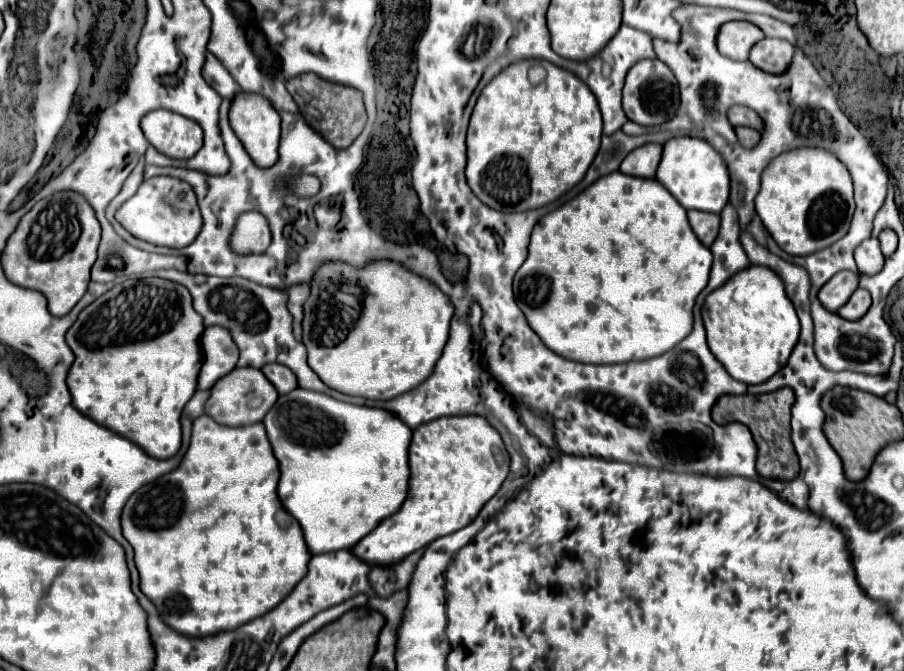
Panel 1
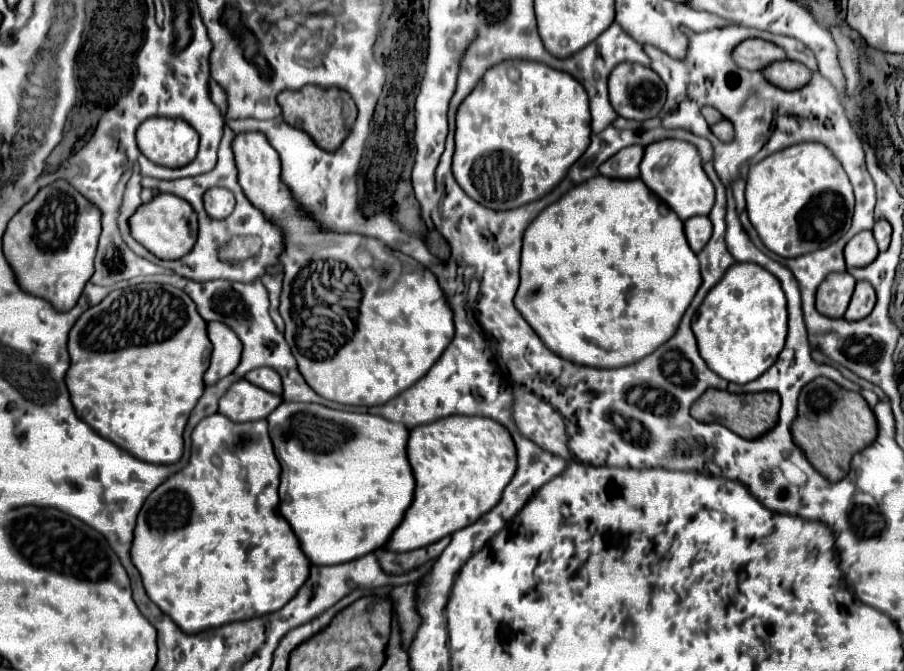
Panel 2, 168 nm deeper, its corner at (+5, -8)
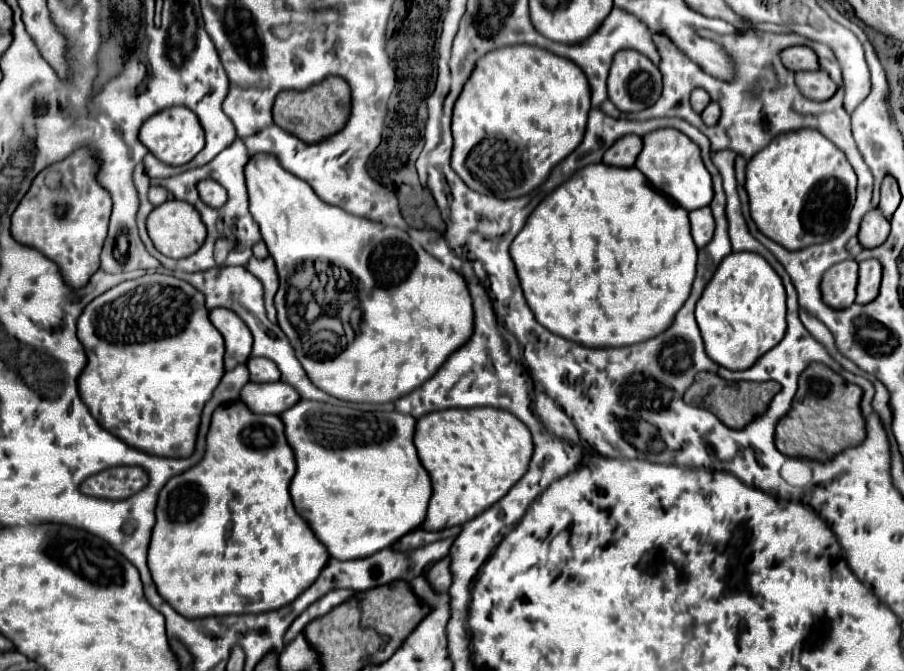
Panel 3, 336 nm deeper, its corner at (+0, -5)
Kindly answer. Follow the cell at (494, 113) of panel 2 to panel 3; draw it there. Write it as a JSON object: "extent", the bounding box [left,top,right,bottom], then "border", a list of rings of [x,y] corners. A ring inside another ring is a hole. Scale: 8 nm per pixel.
{"extent":[452,45,590,199],"border":[[[534,45],[500,47],[480,57],[454,103],[452,169],[474,191],[500,199],[530,193],[582,141],[590,111],[586,75],[570,59]]]}

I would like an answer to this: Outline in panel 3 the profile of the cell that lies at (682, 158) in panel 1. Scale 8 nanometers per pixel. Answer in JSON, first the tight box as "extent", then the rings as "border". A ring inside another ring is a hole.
{"extent":[636,129,712,211],"border":[[[658,129],[650,131],[642,137],[644,147],[636,159],[636,169],[640,169],[646,179],[664,195],[670,195],[678,205],[682,205],[686,211],[706,207],[712,201],[712,179],[710,173],[706,171],[702,157],[700,157],[700,147],[686,137],[678,129]]]}

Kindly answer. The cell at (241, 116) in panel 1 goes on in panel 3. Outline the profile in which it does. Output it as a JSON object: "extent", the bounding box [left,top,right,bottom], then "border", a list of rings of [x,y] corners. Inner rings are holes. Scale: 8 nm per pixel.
{"extent":[246,155,474,403],"border":[[[258,155],[248,161],[246,185],[250,213],[260,225],[262,239],[280,277],[280,289],[274,297],[278,325],[290,339],[296,359],[304,367],[308,379],[318,389],[352,403],[396,401],[426,383],[442,363],[470,339],[474,331],[474,311],[464,277],[426,253],[404,229],[350,215],[340,207],[320,201],[306,181],[282,169],[278,159],[270,155]],[[318,259],[346,269],[358,281],[358,309],[292,309],[292,299],[298,295],[298,291],[292,291],[296,267],[304,265],[304,261]]]}

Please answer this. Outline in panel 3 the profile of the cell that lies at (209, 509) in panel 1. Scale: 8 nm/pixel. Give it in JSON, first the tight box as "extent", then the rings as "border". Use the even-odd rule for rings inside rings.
{"extent":[148,401,330,619],"border":[[[242,401],[224,403],[214,411],[210,431],[208,431],[208,437],[206,437],[206,455],[204,455],[204,459],[198,465],[194,465],[192,469],[172,477],[164,485],[164,489],[160,491],[160,499],[158,499],[158,507],[156,507],[156,525],[154,525],[152,543],[150,543],[150,549],[148,549],[148,567],[150,567],[152,579],[158,587],[158,593],[178,613],[184,613],[184,617],[196,619],[196,617],[204,617],[204,615],[210,617],[210,615],[240,615],[240,613],[274,611],[278,607],[284,607],[284,605],[292,603],[304,589],[308,589],[316,581],[316,577],[320,575],[320,569],[326,565],[330,555],[328,555],[326,547],[320,543],[320,539],[314,535],[310,525],[292,507],[288,485],[290,485],[294,473],[296,473],[294,451],[286,441],[284,423],[278,415],[252,413]]]}

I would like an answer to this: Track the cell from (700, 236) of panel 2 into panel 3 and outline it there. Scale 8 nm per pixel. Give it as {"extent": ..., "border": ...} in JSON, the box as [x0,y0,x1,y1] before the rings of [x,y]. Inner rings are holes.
{"extent":[690,207,714,249],"border":[[[700,207],[690,213],[690,231],[698,249],[702,249],[702,245],[706,245],[712,239],[714,217],[710,213],[710,207]]]}

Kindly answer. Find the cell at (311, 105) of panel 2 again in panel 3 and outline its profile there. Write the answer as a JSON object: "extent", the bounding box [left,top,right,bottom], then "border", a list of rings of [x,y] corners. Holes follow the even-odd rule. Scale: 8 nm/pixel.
{"extent":[272,77,350,143],"border":[[[326,77],[324,81],[308,87],[306,91],[282,91],[276,95],[272,107],[274,123],[306,143],[318,143],[338,133],[350,115],[348,111],[350,111],[350,87],[342,77]]]}

